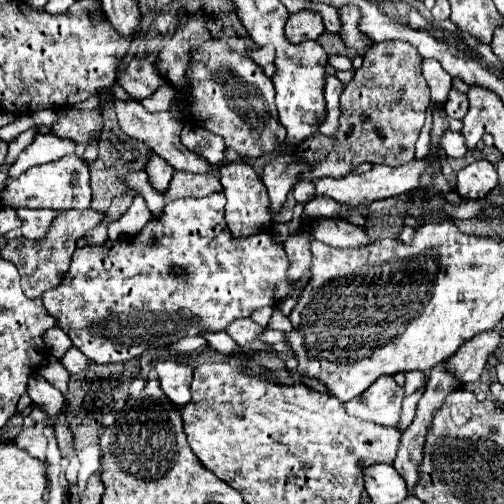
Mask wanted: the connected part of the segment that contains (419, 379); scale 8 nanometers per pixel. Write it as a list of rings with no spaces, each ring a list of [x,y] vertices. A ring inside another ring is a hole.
[[[405,372],[405,394],[413,394],[419,388],[425,388],[427,376],[423,372]]]

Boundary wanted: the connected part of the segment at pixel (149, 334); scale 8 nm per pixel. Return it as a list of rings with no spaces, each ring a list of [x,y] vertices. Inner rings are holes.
[[[223,192],[205,198],[181,198],[165,206],[163,220],[149,220],[147,228],[131,240],[77,248],[63,282],[43,294],[45,310],[53,314],[57,326],[89,362],[109,364],[127,362],[141,356],[147,348],[169,346],[185,336],[199,336],[203,330],[225,330],[233,320],[251,316],[255,308],[273,306],[289,294],[299,296],[307,276],[297,286],[287,282],[289,260],[283,244],[277,244],[269,232],[235,238],[227,230],[223,214]],[[179,268],[185,270],[185,280],[173,272]]]

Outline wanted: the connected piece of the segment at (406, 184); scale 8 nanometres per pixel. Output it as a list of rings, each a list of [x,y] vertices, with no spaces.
[[[411,160],[403,166],[391,168],[385,164],[375,164],[373,170],[365,174],[347,174],[343,178],[317,178],[313,180],[315,184],[315,194],[313,196],[329,196],[337,200],[339,204],[349,204],[349,206],[359,206],[359,204],[373,204],[377,200],[387,200],[399,194],[405,194],[413,188],[417,188],[421,174],[425,172],[429,164],[425,160]]]

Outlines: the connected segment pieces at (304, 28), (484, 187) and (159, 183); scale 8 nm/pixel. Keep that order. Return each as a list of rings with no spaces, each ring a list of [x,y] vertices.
[[[301,10],[289,16],[285,24],[285,38],[291,44],[301,44],[307,40],[317,40],[325,32],[321,24],[321,16],[313,10]]]
[[[477,160],[457,174],[457,192],[475,200],[487,196],[497,186],[497,170],[487,160]]]
[[[157,154],[151,156],[151,160],[149,160],[149,164],[147,164],[147,176],[149,176],[151,186],[153,186],[159,194],[165,194],[165,192],[167,192],[173,174],[175,174],[175,170],[173,170],[163,158],[157,158]]]

